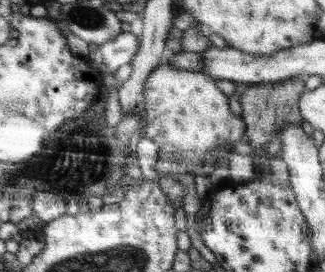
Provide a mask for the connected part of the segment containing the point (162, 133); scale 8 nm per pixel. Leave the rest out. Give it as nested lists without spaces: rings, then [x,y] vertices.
[[[159,64],[146,78],[143,95],[147,121],[144,135],[148,139],[153,139],[160,149],[176,147],[183,156],[192,150],[216,153],[214,147],[235,144],[236,141],[240,141],[242,131],[247,131],[244,120],[234,119],[234,114],[229,109],[229,97],[218,89],[216,80],[208,74],[176,68],[172,64]]]

